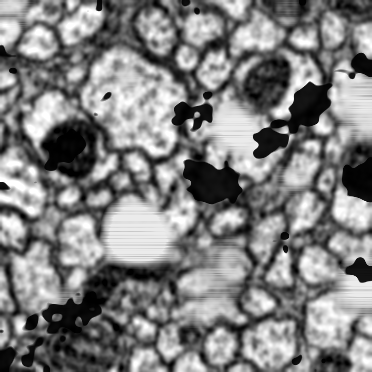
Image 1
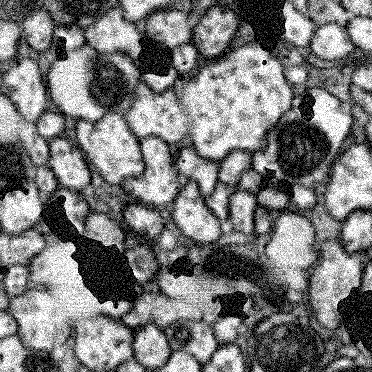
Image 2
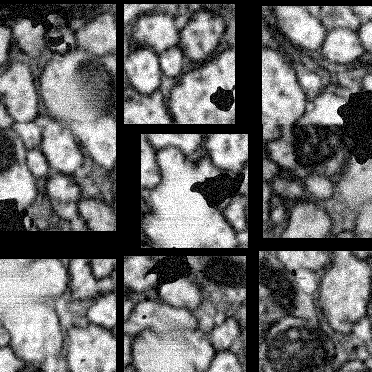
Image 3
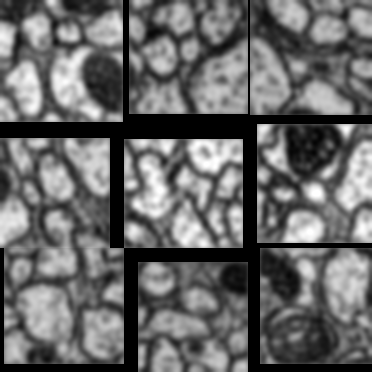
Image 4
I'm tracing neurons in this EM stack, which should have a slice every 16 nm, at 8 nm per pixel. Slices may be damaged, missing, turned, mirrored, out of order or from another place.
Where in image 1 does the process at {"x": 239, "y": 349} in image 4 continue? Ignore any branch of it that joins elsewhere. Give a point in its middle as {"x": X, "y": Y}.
{"x": 145, "y": 332}

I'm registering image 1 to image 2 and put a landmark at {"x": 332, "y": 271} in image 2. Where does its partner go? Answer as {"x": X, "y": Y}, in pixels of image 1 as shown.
{"x": 39, "y": 271}

